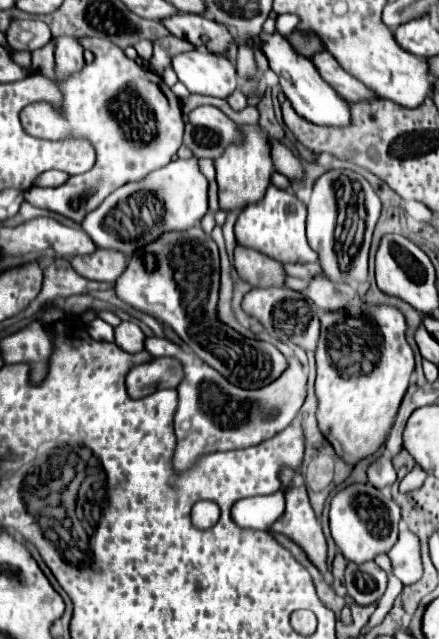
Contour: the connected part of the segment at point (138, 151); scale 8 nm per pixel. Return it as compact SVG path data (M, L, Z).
M84 38L82 44L94 54L94 62L60 84L64 92L64 114L56 114L50 104L30 104L20 114L22 126L32 136L46 140L84 136L94 144L96 164L88 172L72 176L66 184L56 188L32 186L24 192L26 202L62 214L74 222L82 222L82 218L98 208L116 188L126 182L138 182L166 166L180 148L184 134L180 100L164 85L161 76L140 68L110 40Z

